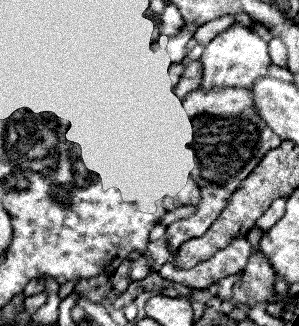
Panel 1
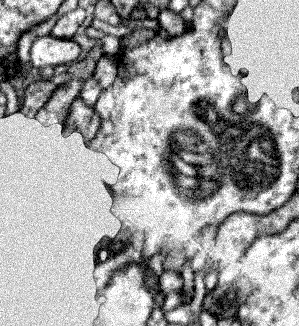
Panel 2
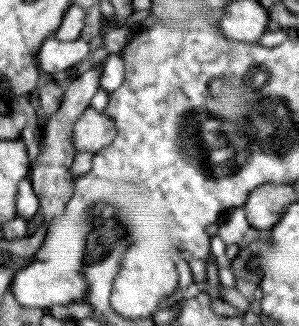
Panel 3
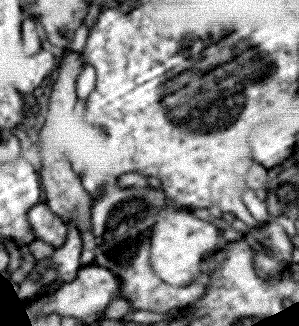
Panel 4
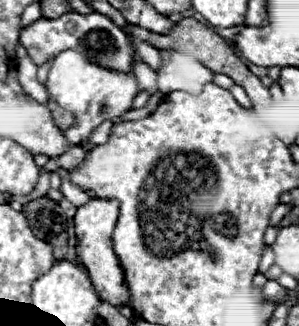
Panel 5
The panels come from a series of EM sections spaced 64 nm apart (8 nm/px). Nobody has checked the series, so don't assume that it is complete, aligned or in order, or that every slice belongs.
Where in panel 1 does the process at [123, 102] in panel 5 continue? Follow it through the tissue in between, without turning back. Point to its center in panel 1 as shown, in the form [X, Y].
[236, 57]

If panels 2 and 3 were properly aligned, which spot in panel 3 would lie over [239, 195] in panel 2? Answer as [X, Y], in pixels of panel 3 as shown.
[266, 166]

